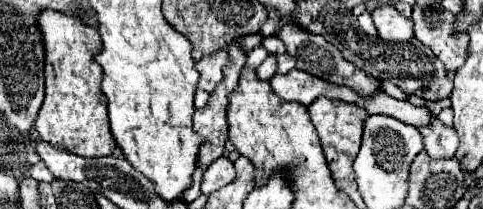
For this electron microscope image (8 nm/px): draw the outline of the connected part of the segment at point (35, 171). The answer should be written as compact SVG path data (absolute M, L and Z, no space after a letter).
M39 161L38 163L32 165L30 168L30 175L38 182L43 181L50 183L55 179L53 174L49 173L49 169L45 167L45 163L43 163L43 161Z

